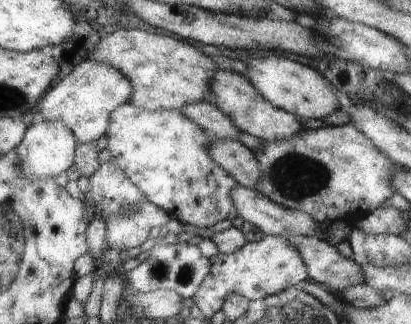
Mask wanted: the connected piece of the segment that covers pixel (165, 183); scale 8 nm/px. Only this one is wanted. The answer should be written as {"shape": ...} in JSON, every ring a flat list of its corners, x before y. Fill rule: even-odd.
{"shape":[[127,104,114,112,106,132,111,159,137,184,147,201,171,214,180,223,211,228,238,214,232,193,238,182,210,155,208,132,181,111,143,110]]}

